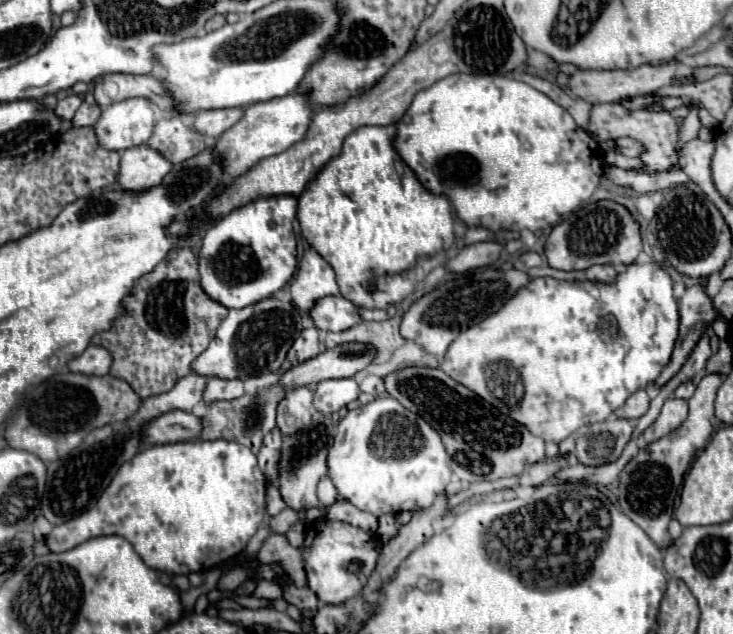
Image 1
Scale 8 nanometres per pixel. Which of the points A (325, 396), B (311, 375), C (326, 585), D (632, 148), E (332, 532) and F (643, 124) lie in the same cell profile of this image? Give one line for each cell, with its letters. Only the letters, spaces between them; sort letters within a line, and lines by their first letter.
A
B
C E
D
F

